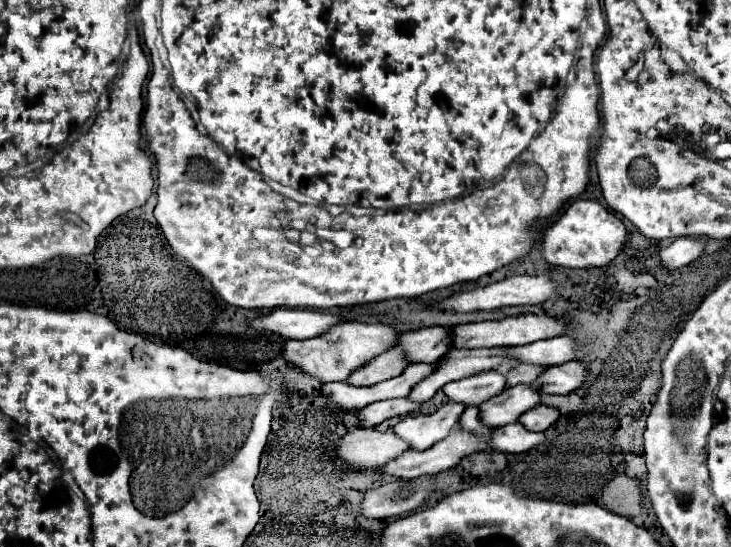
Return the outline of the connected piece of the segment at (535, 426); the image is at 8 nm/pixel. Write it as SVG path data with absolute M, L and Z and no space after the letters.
M537 405L535 409L525 411L517 421L529 429L529 431L545 431L549 425L553 425L559 417L559 411L547 405Z

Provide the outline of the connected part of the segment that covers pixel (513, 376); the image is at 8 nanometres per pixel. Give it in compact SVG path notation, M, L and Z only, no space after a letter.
M517 363L509 373L507 373L507 385L505 387L513 387L513 385L519 385L519 383L527 383L531 385L539 375L541 371L545 371L545 367L537 367L537 365L521 365Z

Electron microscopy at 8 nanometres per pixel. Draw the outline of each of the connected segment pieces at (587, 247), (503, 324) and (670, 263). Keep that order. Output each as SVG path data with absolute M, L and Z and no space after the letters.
M577 199L565 209L565 213L557 221L553 221L545 229L541 239L541 255L547 263L559 267L603 267L609 265L615 255L619 255L621 247L625 245L625 237L625 225L617 215L607 211L597 201Z
M521 315L521 317L507 317L501 321L483 321L483 323L465 323L453 327L451 333L451 343L453 347L461 349L475 349L475 347L509 347L509 345L529 345L539 339L551 339L561 335L565 329L563 321L549 317L549 315Z
M683 237L683 239L675 239L669 247L661 249L659 257L661 257L663 267L679 269L679 267L695 261L701 255L701 251L703 251L703 241Z

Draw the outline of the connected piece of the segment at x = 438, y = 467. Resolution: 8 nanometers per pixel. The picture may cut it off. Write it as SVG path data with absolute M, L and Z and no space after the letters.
M465 407L459 425L461 425L461 429L453 429L445 439L441 439L431 449L427 449L427 451L413 451L413 449L405 451L399 457L395 457L393 461L379 467L379 473L387 473L387 475L393 475L397 479L415 479L421 475L437 475L441 471L455 467L457 461L461 461L461 457L485 449L485 433L491 433L491 429L485 429L483 425L479 425L477 407Z

